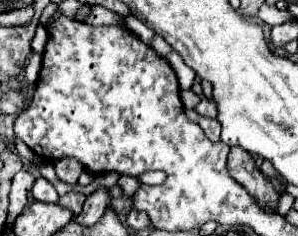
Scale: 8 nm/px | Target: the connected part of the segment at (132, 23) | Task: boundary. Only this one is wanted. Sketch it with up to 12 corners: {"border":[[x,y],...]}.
{"border":[[128,16],[128,28],[146,44],[156,34],[135,16]]}

